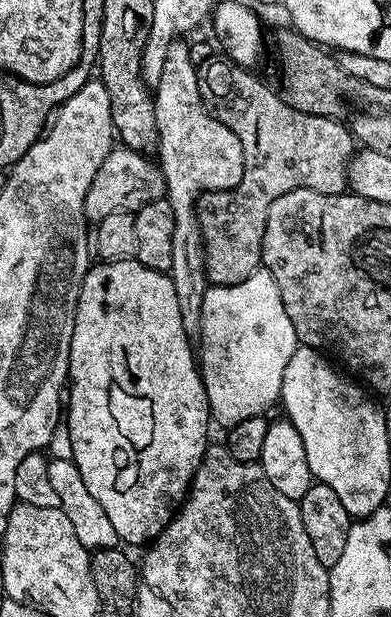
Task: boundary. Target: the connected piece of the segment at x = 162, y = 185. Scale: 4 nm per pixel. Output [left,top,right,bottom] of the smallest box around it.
[83,146,167,222]

